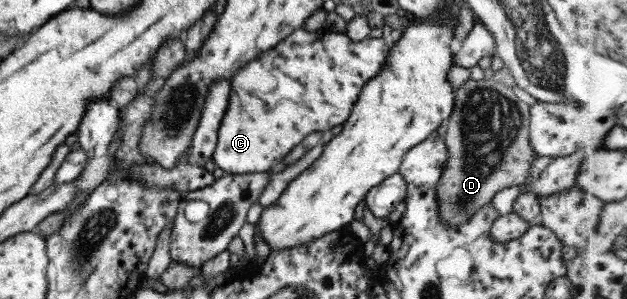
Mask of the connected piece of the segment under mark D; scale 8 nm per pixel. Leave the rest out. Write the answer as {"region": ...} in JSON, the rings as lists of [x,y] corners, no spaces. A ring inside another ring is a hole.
{"region":[[[490,79],[464,82],[453,90],[453,110],[447,119],[444,143],[448,150],[447,166],[440,173],[436,186],[438,217],[447,226],[457,226],[469,220],[482,206],[490,204],[492,196],[509,186],[519,186],[529,178],[529,168],[535,154],[528,141],[528,106],[508,84]]]}

